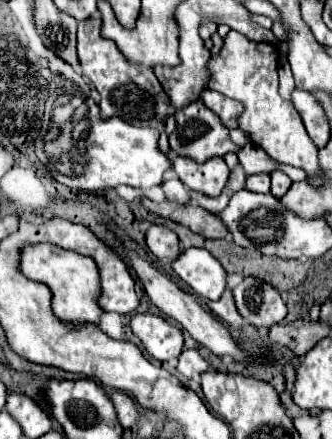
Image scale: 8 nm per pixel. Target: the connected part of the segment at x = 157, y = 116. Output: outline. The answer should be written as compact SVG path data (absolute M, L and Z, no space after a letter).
M85 19L79 23L79 33L77 33L77 53L79 53L79 63L83 69L83 75L91 79L95 89L101 95L101 117L119 117L129 125L139 125L139 127L155 127L159 129L159 147L167 153L169 143L167 135L163 131L165 119L169 115L169 97L163 91L161 83L157 81L153 69L143 67L143 65L131 65L117 45L109 39L101 37L101 19Z

